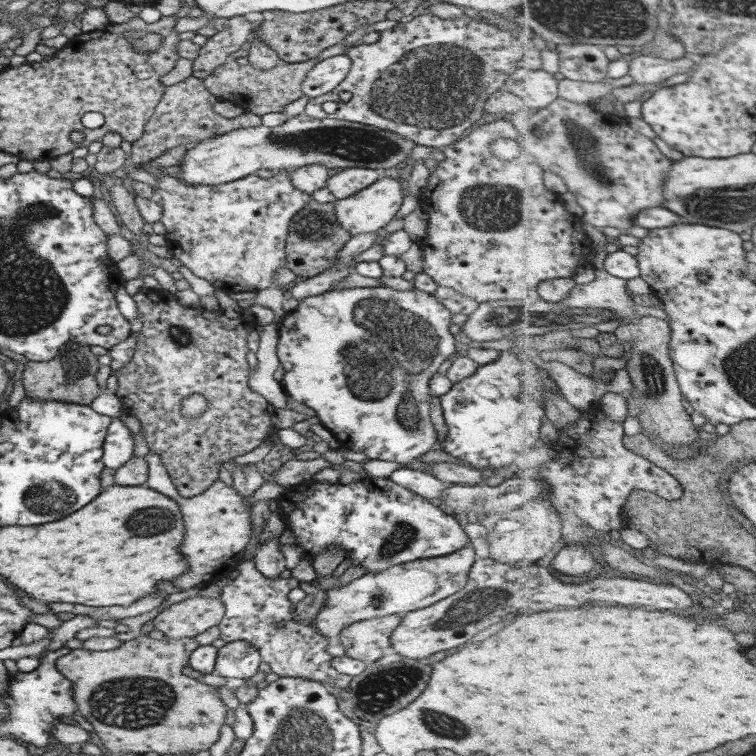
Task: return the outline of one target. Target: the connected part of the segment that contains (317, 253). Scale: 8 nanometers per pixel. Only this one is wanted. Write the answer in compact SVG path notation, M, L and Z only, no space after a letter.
M310 198L310 203L306 204L306 207L292 218L289 226L290 232L288 232L286 240L285 266L292 270L299 279L307 279L330 270L335 259L338 258L338 252L352 238L348 230L336 221L334 204L336 201L320 204L320 202Z

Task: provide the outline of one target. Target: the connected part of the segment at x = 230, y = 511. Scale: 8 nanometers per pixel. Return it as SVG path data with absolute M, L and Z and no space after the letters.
M148 452L145 460L149 466L149 477L144 486L165 494L180 505L184 521L184 538L182 539L180 551L183 558L187 560L189 567L187 571L173 580L174 586L180 590L186 590L207 583L214 583L232 572L241 559L243 549L250 540L253 529L251 528L251 508L257 500L276 499L288 488L276 483L264 481L257 491L249 496L249 503L235 491L233 486L228 486L218 478L202 494L183 497L174 486L167 468L156 452Z

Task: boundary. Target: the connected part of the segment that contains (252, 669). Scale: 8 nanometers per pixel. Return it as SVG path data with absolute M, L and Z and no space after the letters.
M248 641L229 642L218 649L214 673L224 679L253 677L263 661L255 646Z

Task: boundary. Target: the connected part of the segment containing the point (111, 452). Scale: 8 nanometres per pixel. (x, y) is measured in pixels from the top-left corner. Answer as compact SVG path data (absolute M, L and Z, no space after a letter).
M113 418L103 444L102 461L108 468L117 469L134 457L133 433L120 421Z

